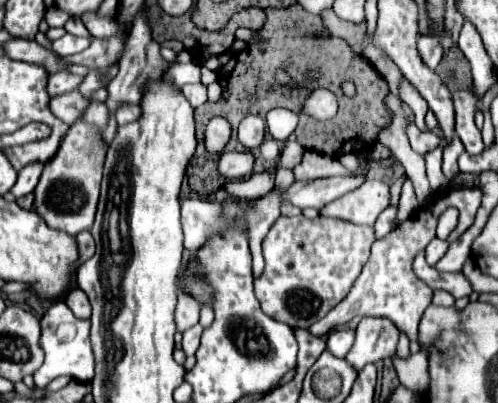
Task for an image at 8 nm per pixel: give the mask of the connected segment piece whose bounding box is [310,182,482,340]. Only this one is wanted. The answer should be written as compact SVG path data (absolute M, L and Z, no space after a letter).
M454 182L448 184L444 190L436 192L426 206L418 208L408 220L404 220L390 234L386 234L384 238L380 238L372 244L372 256L366 262L362 274L356 278L348 296L336 308L332 308L328 316L324 316L316 324L312 324L310 332L318 334L318 336L326 336L332 328L344 326L346 322L350 322L356 316L358 318L382 316L382 318L390 318L398 330L406 332L406 336L410 340L418 340L418 324L420 324L424 310L430 306L434 292L414 274L412 262L414 262L416 254L422 252L430 240L436 238L436 222L444 208L454 206L459 211L458 224L448 238L450 242L454 242L464 230L468 230L468 226L472 226L476 210L480 208L480 198L482 198L480 188L464 188Z

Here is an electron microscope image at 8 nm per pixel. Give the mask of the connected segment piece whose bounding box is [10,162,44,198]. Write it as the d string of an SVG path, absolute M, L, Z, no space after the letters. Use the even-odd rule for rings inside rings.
M30 162L28 166L24 166L24 168L18 172L18 180L16 180L16 184L12 186L10 192L12 192L16 198L34 192L34 188L36 188L36 184L38 184L38 178L40 178L40 174L42 174L42 168L44 168L42 162Z

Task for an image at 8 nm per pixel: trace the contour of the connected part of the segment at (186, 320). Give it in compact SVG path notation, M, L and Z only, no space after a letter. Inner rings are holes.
M180 288L178 290L178 304L176 304L176 326L178 326L178 332L184 332L190 326L194 326L198 322L198 312L200 312L198 300L186 288Z

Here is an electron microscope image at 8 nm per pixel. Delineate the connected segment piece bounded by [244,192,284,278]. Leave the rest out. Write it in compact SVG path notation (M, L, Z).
M270 192L266 194L258 204L248 206L246 208L246 218L244 218L244 230L248 232L250 238L250 250L254 254L254 264L252 264L252 274L254 278L258 278L264 270L264 258L262 258L262 250L260 244L264 240L264 236L268 234L270 226L276 222L276 218L280 216L280 204L282 204L282 196Z

